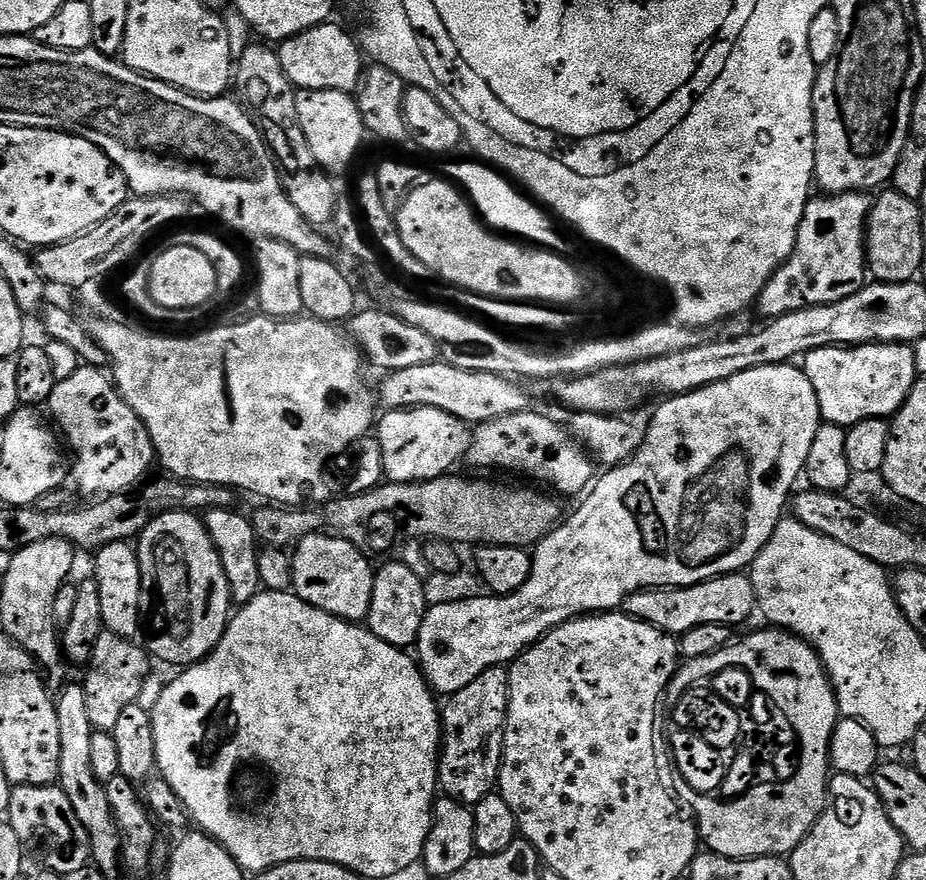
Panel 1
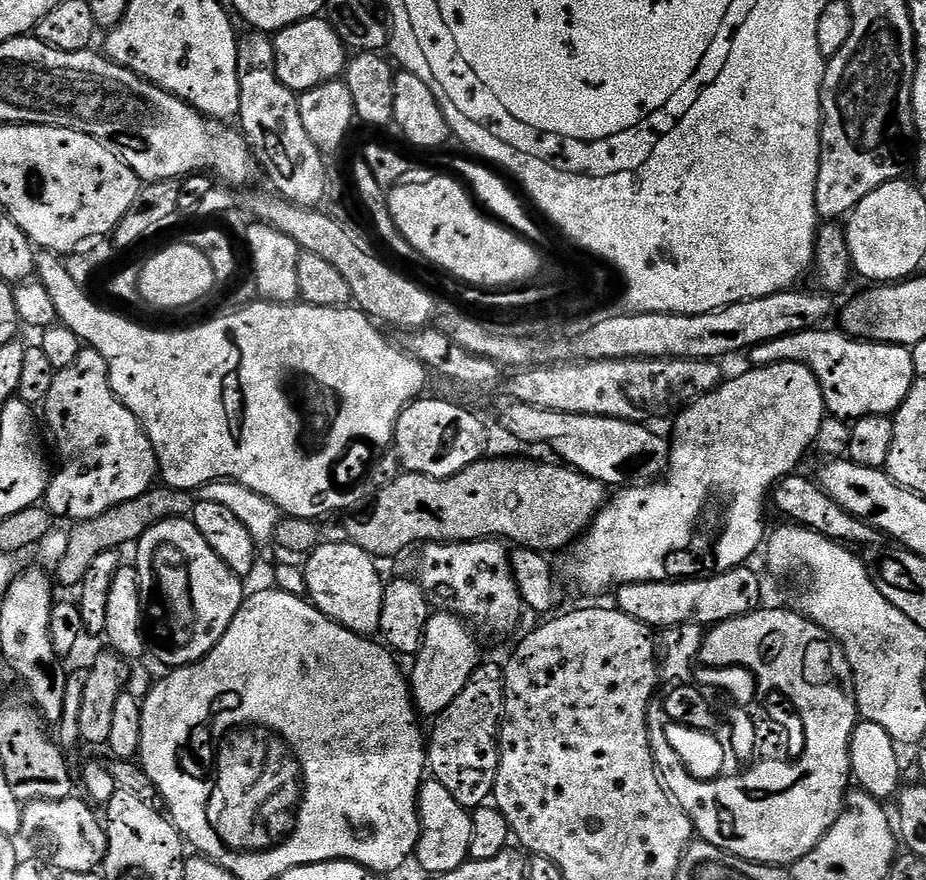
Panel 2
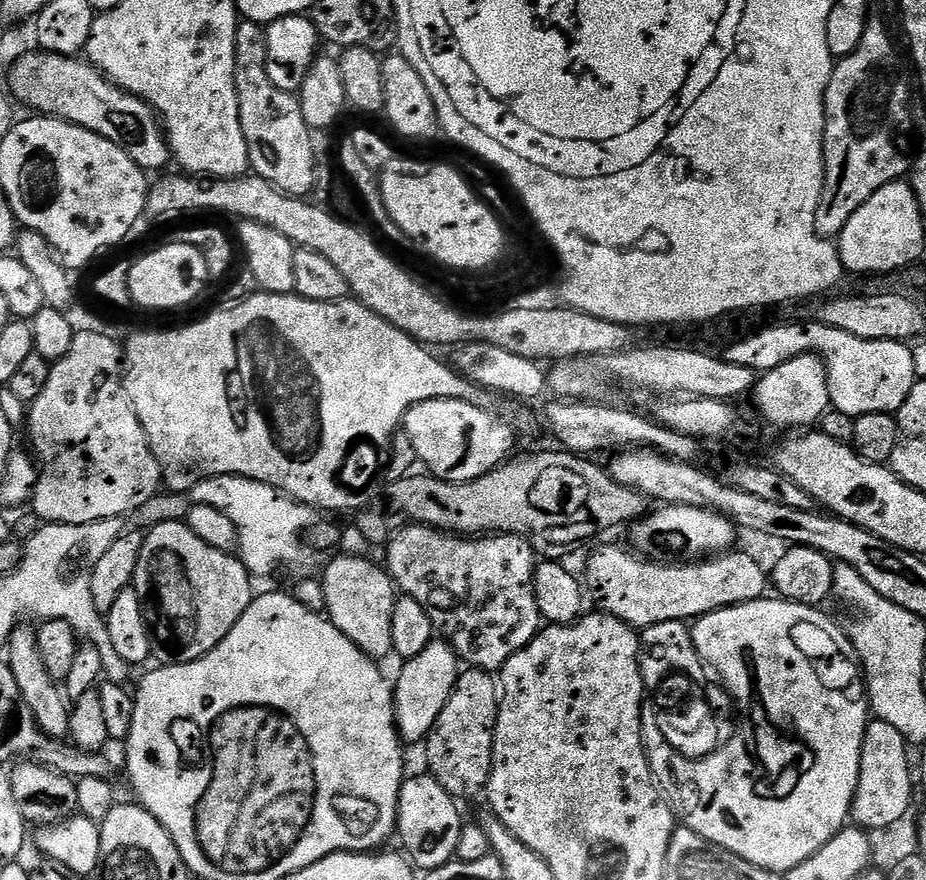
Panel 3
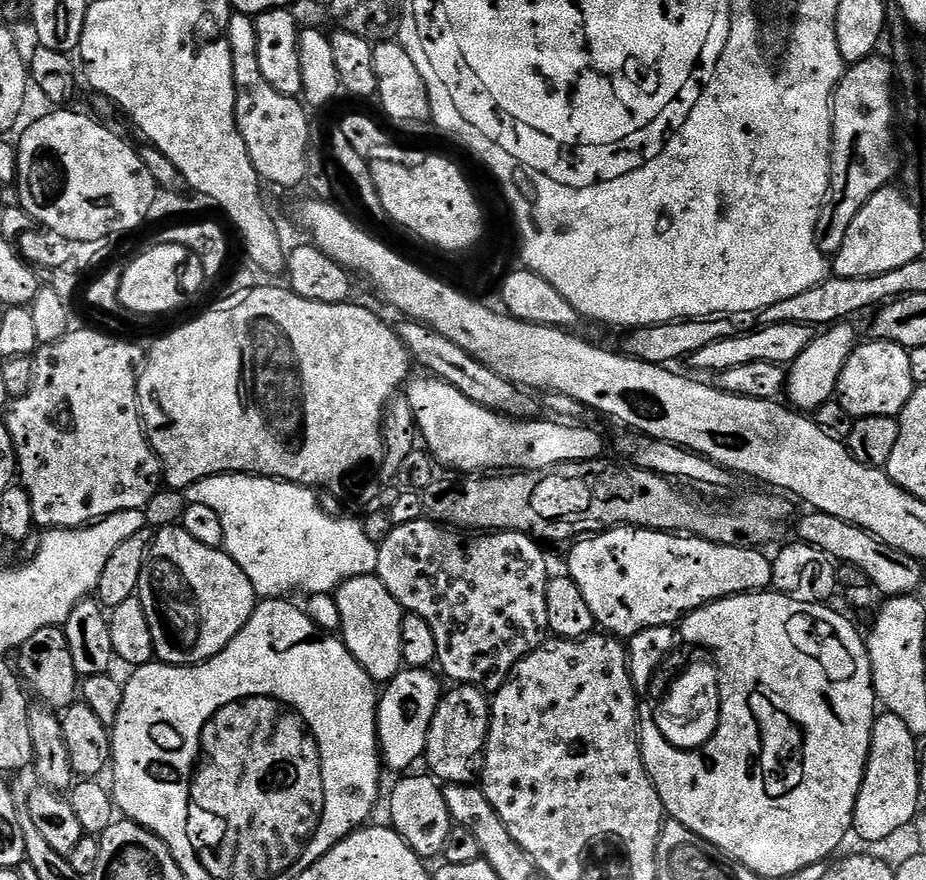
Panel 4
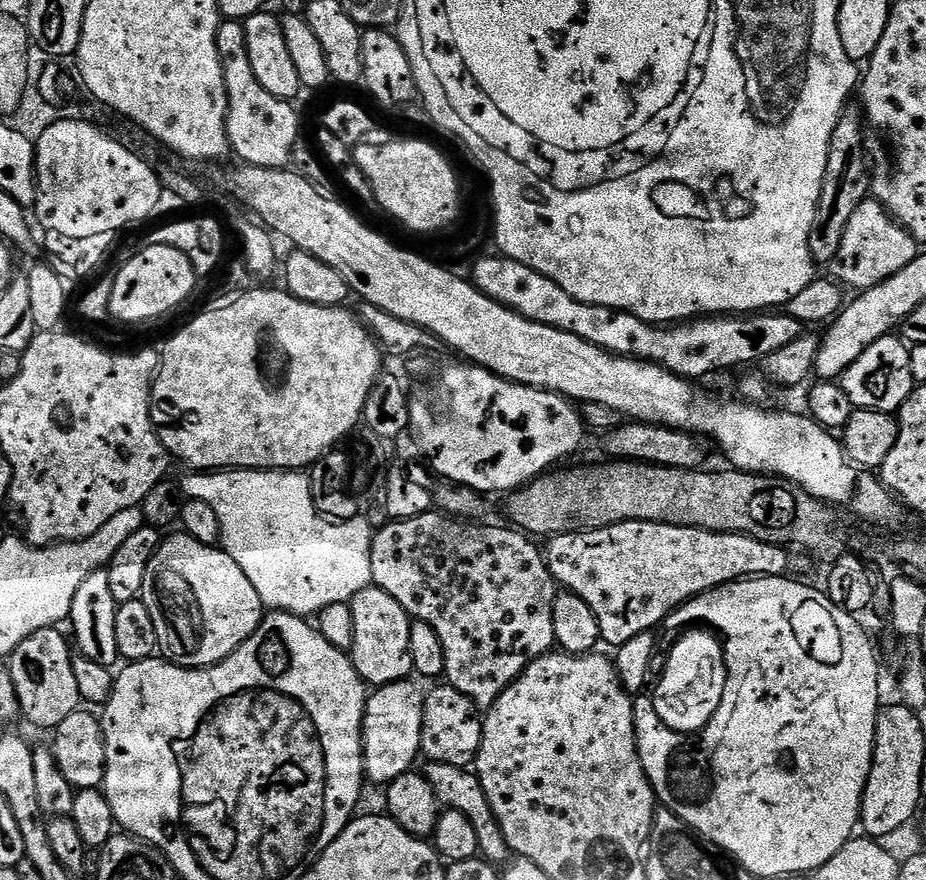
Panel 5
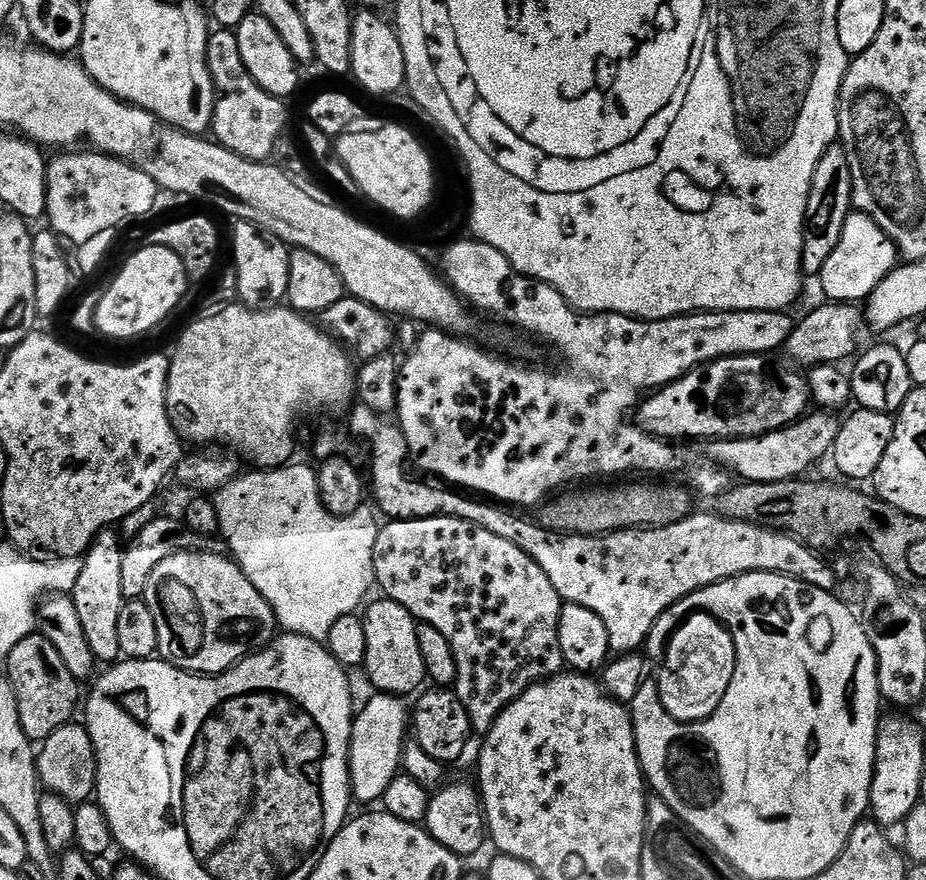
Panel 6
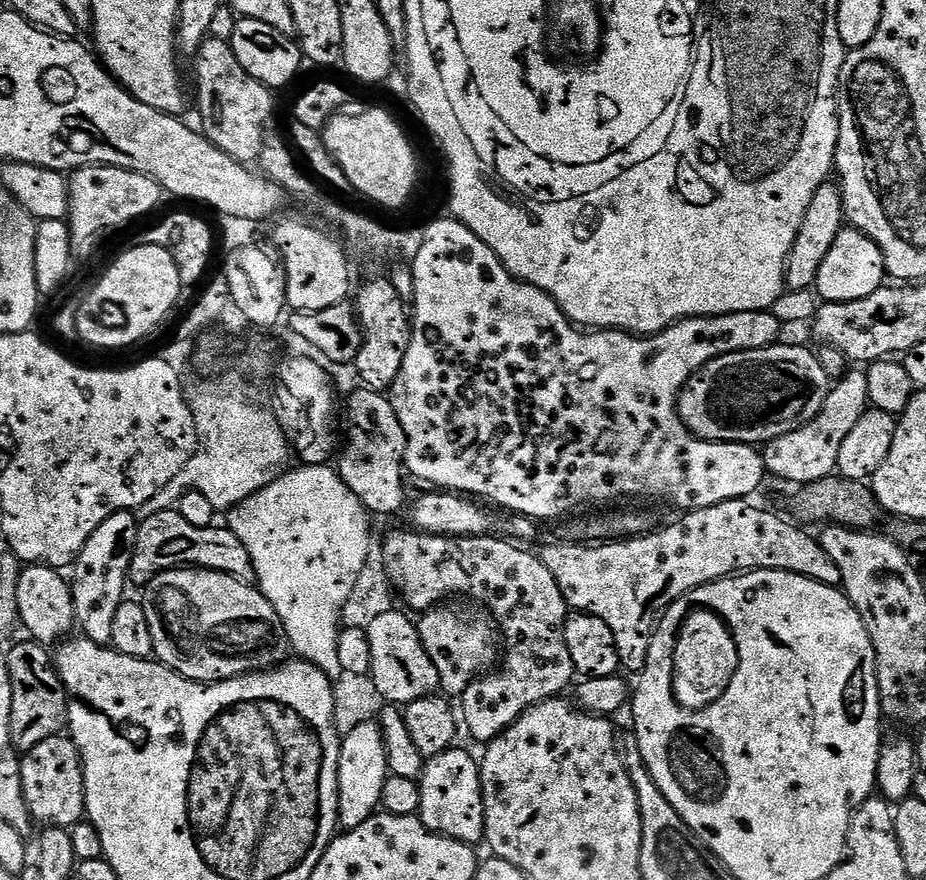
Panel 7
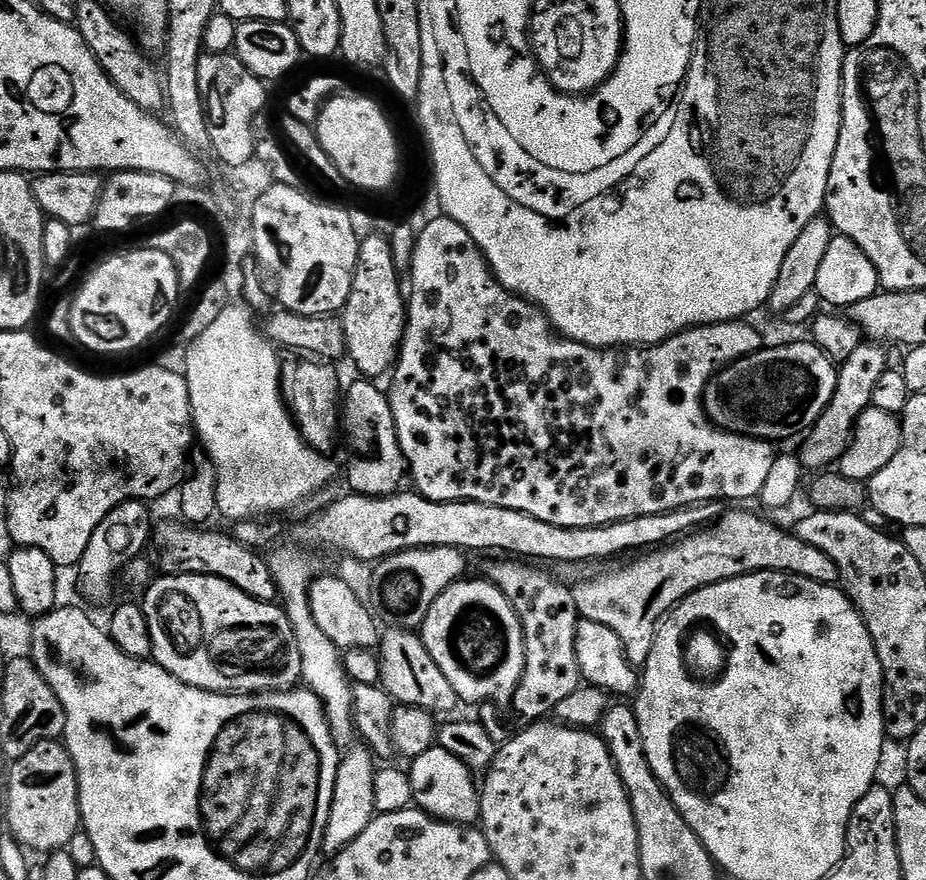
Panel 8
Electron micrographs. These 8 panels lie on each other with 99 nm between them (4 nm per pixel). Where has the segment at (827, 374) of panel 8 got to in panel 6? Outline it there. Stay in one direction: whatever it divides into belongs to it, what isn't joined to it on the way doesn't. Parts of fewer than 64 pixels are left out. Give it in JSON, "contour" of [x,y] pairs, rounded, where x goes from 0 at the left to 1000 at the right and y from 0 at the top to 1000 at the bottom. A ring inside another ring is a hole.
{"contour":[[[785,405],[769,409],[766,414],[757,414],[718,441],[705,444],[686,465],[685,480],[694,491],[722,502],[743,499],[755,502],[799,500],[802,495],[825,495],[828,491],[850,486],[874,467],[873,428],[850,413],[833,414],[829,409],[833,408],[825,405]]]}

